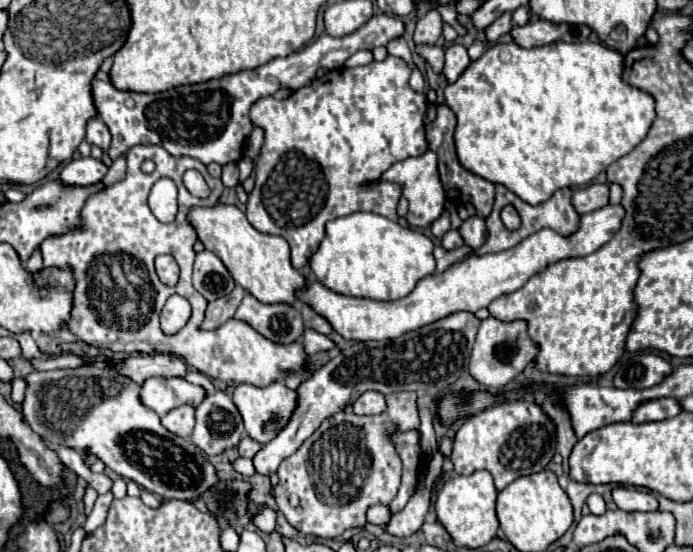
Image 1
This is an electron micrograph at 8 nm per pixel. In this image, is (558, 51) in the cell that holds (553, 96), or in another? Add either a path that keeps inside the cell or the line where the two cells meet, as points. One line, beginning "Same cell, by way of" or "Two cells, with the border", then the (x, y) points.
Same cell, by way of (567, 67)

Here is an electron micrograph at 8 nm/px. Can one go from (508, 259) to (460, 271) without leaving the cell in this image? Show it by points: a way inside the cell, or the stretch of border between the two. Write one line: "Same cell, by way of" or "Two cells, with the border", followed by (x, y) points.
Same cell, by way of (483, 276)

